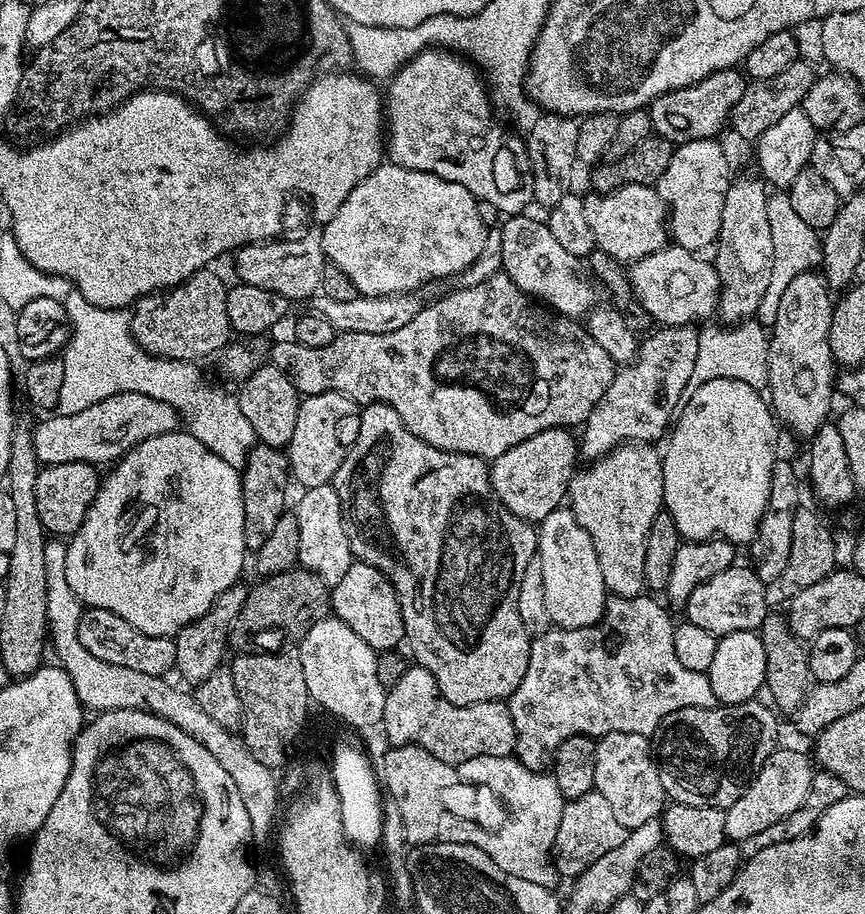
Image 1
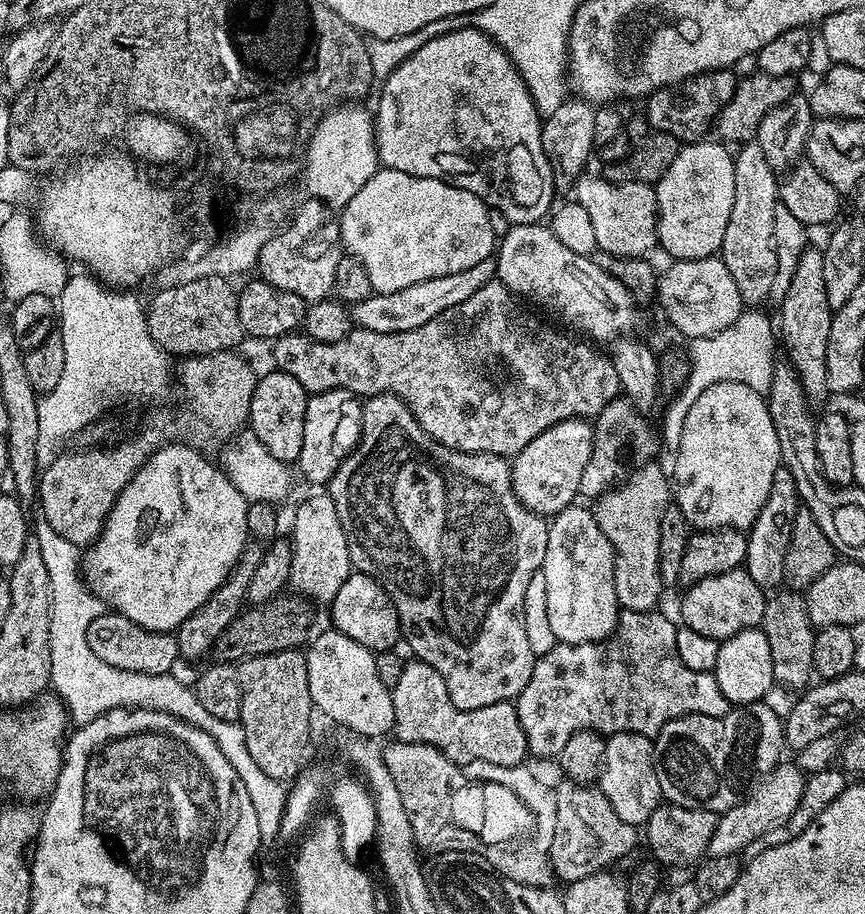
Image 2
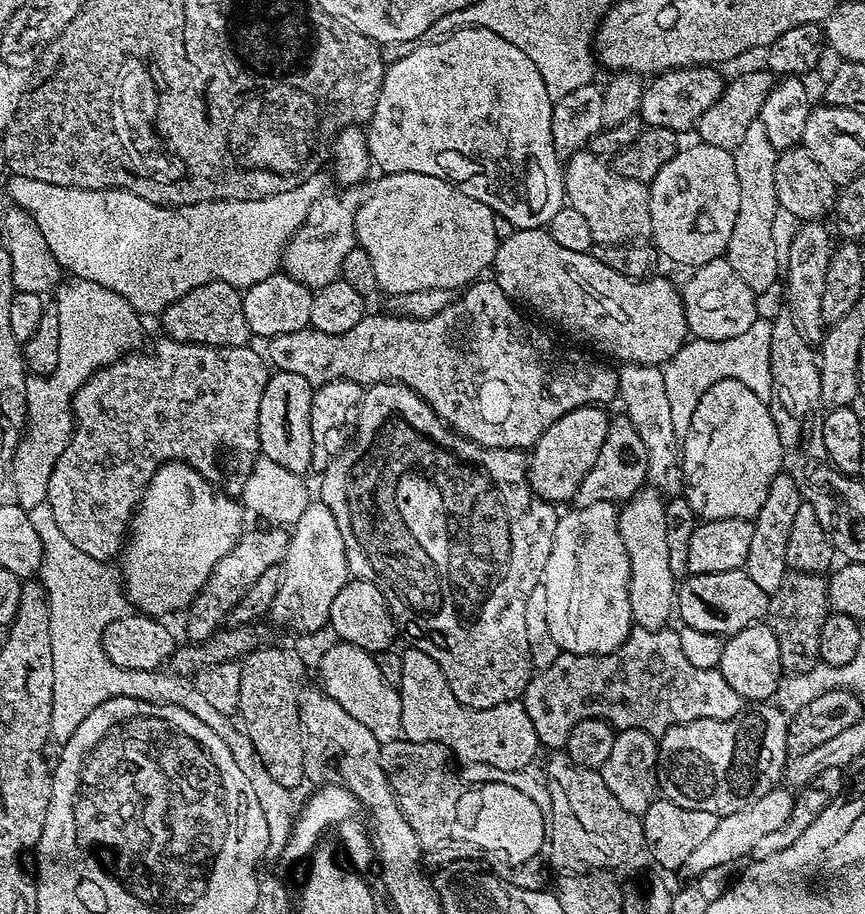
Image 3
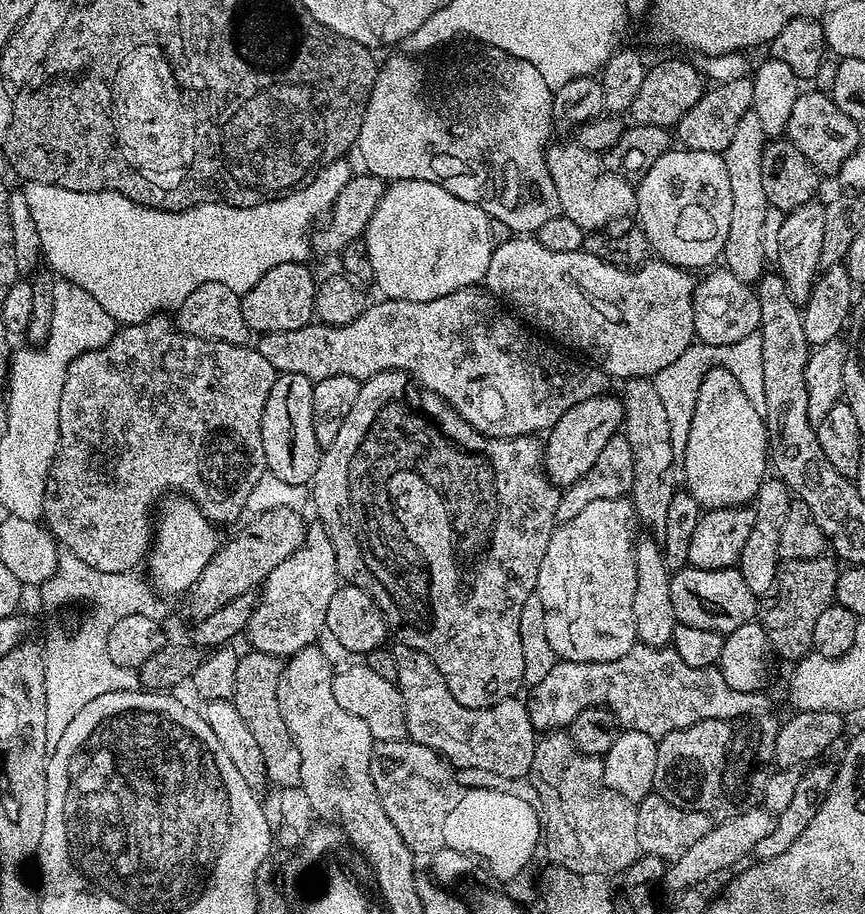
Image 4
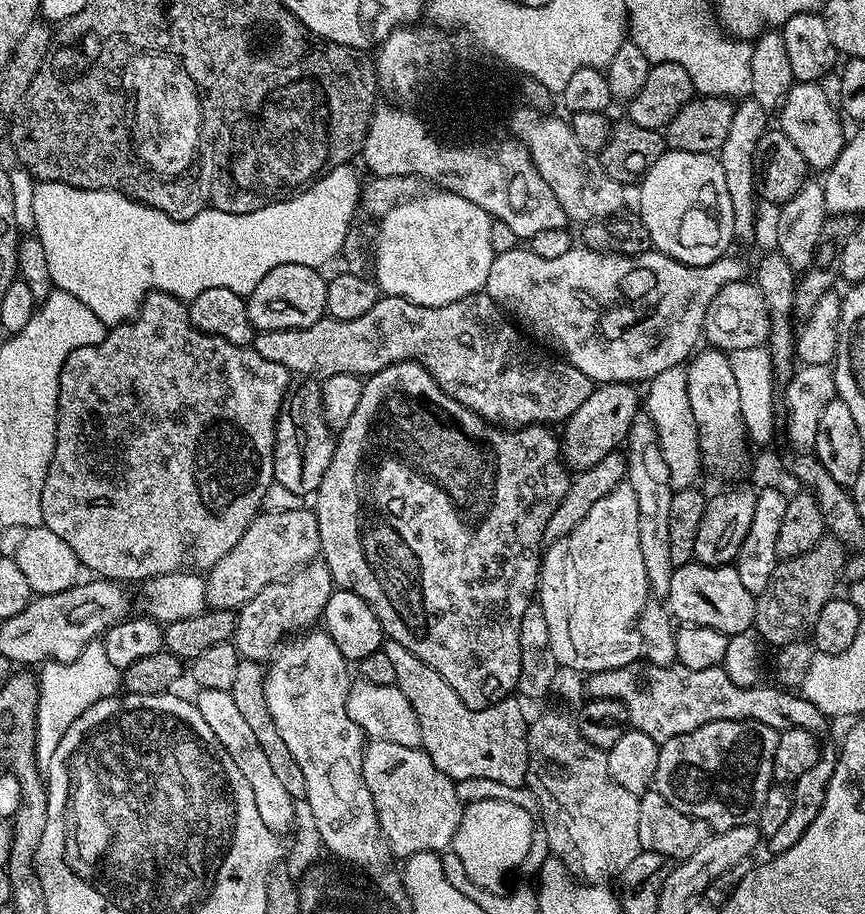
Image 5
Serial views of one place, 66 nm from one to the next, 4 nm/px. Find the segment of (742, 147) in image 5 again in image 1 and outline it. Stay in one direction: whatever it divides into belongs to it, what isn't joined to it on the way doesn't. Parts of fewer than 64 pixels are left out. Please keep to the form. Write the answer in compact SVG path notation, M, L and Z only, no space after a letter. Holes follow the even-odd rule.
M733 179L729 183L726 202L722 206L720 235L714 245L714 263L720 279L718 316L728 326L751 321L755 317L762 296L766 293L766 286L769 285L771 267L774 266L774 245L767 218L770 192L763 179L755 179Z

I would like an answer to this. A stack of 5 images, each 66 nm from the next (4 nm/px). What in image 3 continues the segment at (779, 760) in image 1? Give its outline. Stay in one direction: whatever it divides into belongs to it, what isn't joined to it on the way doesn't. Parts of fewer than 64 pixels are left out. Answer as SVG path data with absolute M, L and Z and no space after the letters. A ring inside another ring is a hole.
M777 786L771 788L766 794L762 794L758 802L750 802L750 806L742 810L734 810L734 814L721 816L718 826L714 826L714 834L710 834L710 838L700 843L691 852L690 858L686 858L683 871L689 872L689 877L695 878L713 866L740 862L743 856L747 857L752 853L755 844L761 838L766 834L771 834L773 830L778 830L778 826L782 826L786 818L790 818L793 799L793 793L787 787Z

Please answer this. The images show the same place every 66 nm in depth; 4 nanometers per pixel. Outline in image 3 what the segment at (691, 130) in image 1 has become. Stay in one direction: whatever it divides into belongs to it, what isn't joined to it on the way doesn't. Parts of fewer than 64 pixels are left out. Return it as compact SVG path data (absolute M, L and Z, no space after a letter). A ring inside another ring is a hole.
M697 66L694 68L672 68L668 72L658 72L645 83L644 93L640 99L638 113L645 125L650 128L669 128L672 132L683 134L684 131L695 129L702 114L714 106L720 95L724 93L725 77L720 77L721 69L716 66Z

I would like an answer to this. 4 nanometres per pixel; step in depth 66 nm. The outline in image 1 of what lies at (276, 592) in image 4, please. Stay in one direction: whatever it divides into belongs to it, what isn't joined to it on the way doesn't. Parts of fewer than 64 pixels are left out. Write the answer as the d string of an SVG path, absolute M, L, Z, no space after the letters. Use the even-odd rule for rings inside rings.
M332 484L305 488L299 494L301 495L300 501L296 504L294 515L299 528L298 554L300 555L300 564L307 568L308 571L318 574L330 586L342 582L342 574L346 574L346 570L350 570L350 566L354 563L354 557L352 547L348 541L348 526L340 496Z

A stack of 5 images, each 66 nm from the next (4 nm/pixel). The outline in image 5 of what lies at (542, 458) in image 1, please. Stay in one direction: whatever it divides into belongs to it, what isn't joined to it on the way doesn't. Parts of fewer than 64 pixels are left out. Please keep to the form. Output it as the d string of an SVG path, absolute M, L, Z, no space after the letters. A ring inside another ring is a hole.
M601 384L593 387L590 398L578 406L567 420L563 421L562 459L569 469L585 472L594 462L602 462L606 454L617 451L628 439L632 423L642 408L642 396L631 384Z

